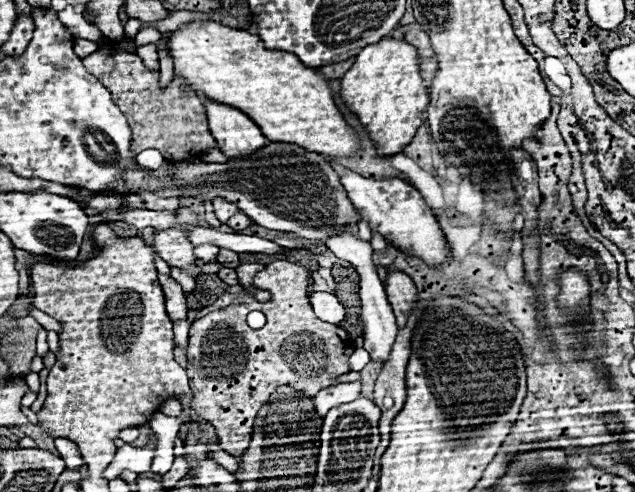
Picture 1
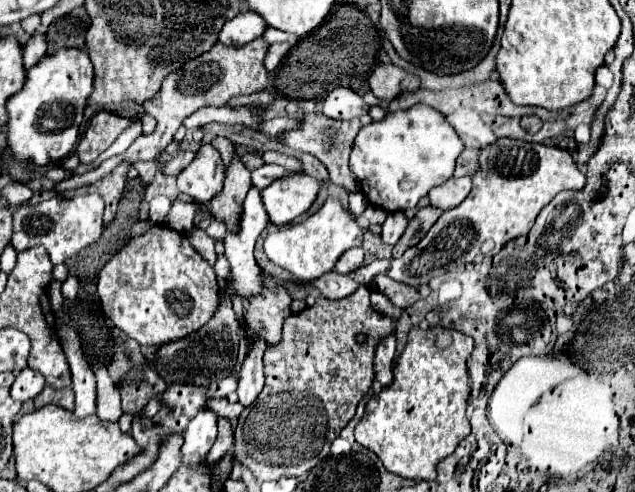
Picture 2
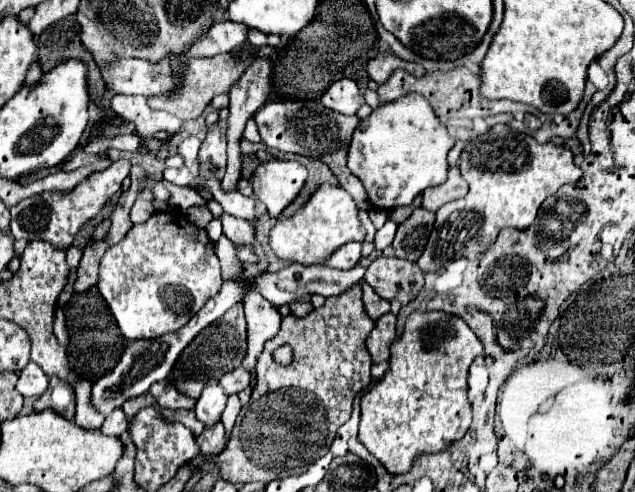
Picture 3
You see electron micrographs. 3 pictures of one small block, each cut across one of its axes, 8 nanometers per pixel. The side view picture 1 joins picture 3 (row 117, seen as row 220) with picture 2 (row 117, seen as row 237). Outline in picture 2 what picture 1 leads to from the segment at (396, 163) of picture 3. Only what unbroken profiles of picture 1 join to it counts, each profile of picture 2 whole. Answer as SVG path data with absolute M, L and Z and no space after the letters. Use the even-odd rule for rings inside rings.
M418 104L406 112L388 112L382 120L364 126L350 152L350 170L360 180L360 188L370 204L386 212L414 208L430 188L444 184L456 158L464 150L462 140L448 120L434 108Z

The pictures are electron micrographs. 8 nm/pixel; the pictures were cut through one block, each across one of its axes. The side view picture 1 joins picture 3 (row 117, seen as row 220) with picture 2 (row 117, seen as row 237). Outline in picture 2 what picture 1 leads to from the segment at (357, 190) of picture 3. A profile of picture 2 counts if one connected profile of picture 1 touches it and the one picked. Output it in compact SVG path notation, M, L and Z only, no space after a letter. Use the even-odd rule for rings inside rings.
M306 112L302 118L300 118L300 126L294 128L294 130L284 130L280 134L280 142L288 148L294 148L294 150L300 150L300 152L308 152L312 156L316 156L330 172L330 180L342 188L346 188L350 194L354 192L360 192L358 188L358 180L356 176L350 172L348 168L348 154L352 150L352 144L354 144L354 138L360 130L360 120L350 120L350 122L344 122L344 120L330 120L328 116L324 114L312 114L312 112Z

